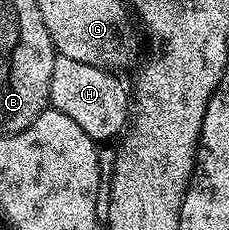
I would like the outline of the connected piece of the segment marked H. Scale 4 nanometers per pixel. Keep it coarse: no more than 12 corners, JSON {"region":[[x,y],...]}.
{"region":[[58,55],[50,104],[95,141],[131,119],[114,72]]}

